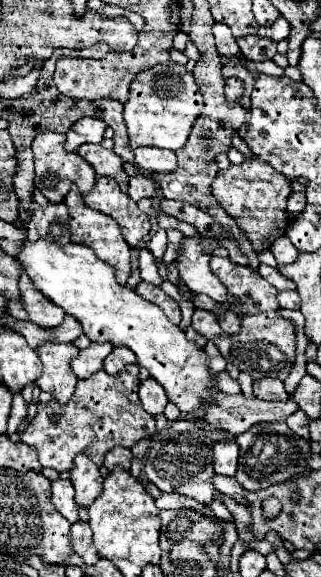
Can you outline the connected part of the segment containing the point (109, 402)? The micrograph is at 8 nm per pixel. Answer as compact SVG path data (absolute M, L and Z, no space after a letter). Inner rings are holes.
M137 363L127 365L115 377L107 375L105 371L97 371L89 379L79 379L79 385L75 387L75 393L67 405L59 405L57 401L37 405L37 415L21 433L21 441L37 449L39 463L43 467L51 467L59 473L73 469L73 459L77 453L85 453L97 467L101 467L105 453L115 445L133 447L137 441L155 435L155 419L141 407L137 385Z

